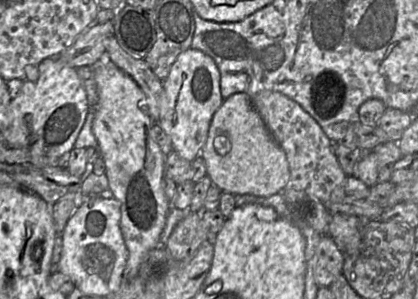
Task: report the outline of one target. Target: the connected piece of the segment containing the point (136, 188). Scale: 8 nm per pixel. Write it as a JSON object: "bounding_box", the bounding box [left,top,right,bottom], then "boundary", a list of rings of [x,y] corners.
{"bounding_box":[91,60,170,280],"boundary":[[[98,60],[91,67],[95,69],[95,81],[99,97],[97,105],[93,107],[92,130],[98,142],[99,155],[105,163],[105,174],[108,178],[109,188],[113,197],[120,203],[120,229],[128,251],[123,279],[132,280],[138,276],[145,255],[158,247],[160,235],[170,210],[170,201],[162,188],[166,156],[151,137],[151,128],[154,126],[154,122],[148,114],[145,96],[136,82],[112,63],[102,65]]]}

